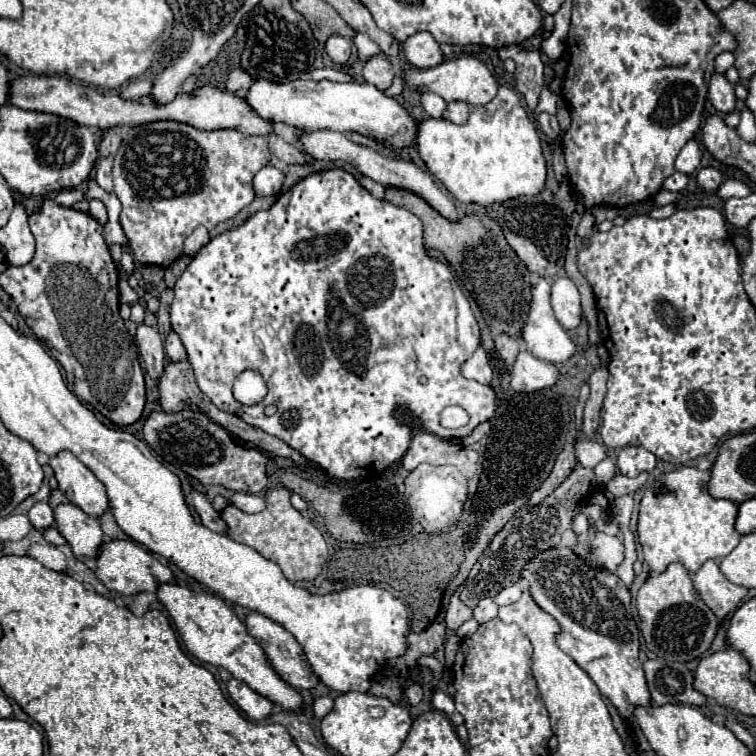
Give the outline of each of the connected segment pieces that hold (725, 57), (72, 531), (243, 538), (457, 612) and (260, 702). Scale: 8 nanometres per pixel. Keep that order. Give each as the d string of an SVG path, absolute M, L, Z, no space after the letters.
M721 53L721 55L717 57L715 71L717 71L717 73L721 73L721 75L725 75L725 71L727 71L729 67L733 67L733 63L735 63L735 57L733 57L733 53Z
M59 505L55 509L55 527L71 545L77 559L97 559L105 543L101 525L75 505Z
M279 487L275 491L267 491L265 511L249 515L233 505L227 505L221 511L221 519L227 523L227 535L233 541L245 543L255 551L259 551L265 559L277 563L287 581L291 583L313 581L321 573L323 563L327 559L327 545L321 531L297 509L293 509L293 505L289 503L289 497L291 497L291 491L285 487Z
M455 591L455 595L451 597L451 603L449 603L449 609L447 609L447 617L445 617L447 629L457 631L471 617L473 617L473 611L459 601L459 591Z
M231 679L227 683L227 691L229 691L229 697L237 703L237 707L251 719L257 719L257 721L263 721L271 715L271 709L273 709L273 703L261 695L257 695L253 689L249 689L243 681L237 681L237 679Z

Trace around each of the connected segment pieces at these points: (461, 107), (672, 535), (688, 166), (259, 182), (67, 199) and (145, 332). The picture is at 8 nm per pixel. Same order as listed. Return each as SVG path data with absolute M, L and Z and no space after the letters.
M451 101L447 105L447 109L443 111L443 119L455 123L455 125L463 125L469 119L469 105L463 101Z
M683 465L671 473L657 475L645 487L637 535L651 574L663 573L675 561L683 563L689 573L695 573L705 561L723 559L737 547L741 539L735 531L739 505L727 499L713 499L707 491L709 477L709 471Z
M691 139L683 149L681 153L677 155L677 161L675 161L675 169L681 171L681 173L689 173L689 175L695 175L695 171L699 169L699 163L701 163L701 147L695 139Z
M267 165L253 177L253 189L257 195L279 195L283 189L283 181L285 173L273 165Z
M73 189L73 191L61 191L55 201L57 205L63 205L63 207L71 207L75 201L79 201L83 197L83 193L79 189Z
M141 323L137 327L137 335L135 335L139 353L145 361L145 369L147 373L157 379L163 373L165 367L165 351L163 351L163 337L159 335L157 329Z

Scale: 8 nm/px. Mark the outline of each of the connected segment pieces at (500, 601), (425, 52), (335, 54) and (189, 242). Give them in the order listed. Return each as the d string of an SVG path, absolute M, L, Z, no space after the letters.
M511 585L511 587L505 587L505 589L495 597L495 603L497 603L499 607L511 605L511 603L515 603L519 597L521 597L521 589L519 589L517 585Z
M427 31L407 37L401 43L401 47L403 47L407 61L417 69L429 69L429 67L439 65L443 61L443 53L439 49L439 43Z
M333 35L327 43L325 43L325 51L327 55L337 63L337 65L345 65L351 57L351 39Z
M197 227L187 239L185 239L185 249L183 249L183 253L185 255L195 255L203 245L207 245L209 243L209 231L205 229L205 227Z

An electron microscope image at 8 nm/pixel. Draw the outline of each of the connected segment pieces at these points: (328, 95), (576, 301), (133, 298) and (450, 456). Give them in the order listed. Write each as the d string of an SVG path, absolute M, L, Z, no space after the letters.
M297 79L277 85L271 81L255 81L247 93L247 101L261 117L271 119L273 123L301 127L305 131L355 131L393 147L415 147L417 143L417 121L409 115L409 111L369 83Z
M559 277L553 283L551 305L557 321L565 329L577 329L581 323L581 297L575 283L569 277Z
M121 279L121 281L119 281L119 293L121 293L121 297L119 297L119 299L121 299L121 303L127 303L127 305L137 303L137 299L139 299L139 297L137 297L137 293L129 287L129 283L127 283L125 279Z
M413 429L411 445L405 457L401 459L401 465L407 471L413 471L421 463L429 465L455 465L465 477L473 477L477 469L479 455L463 445L443 441L433 433L427 433L423 429Z

